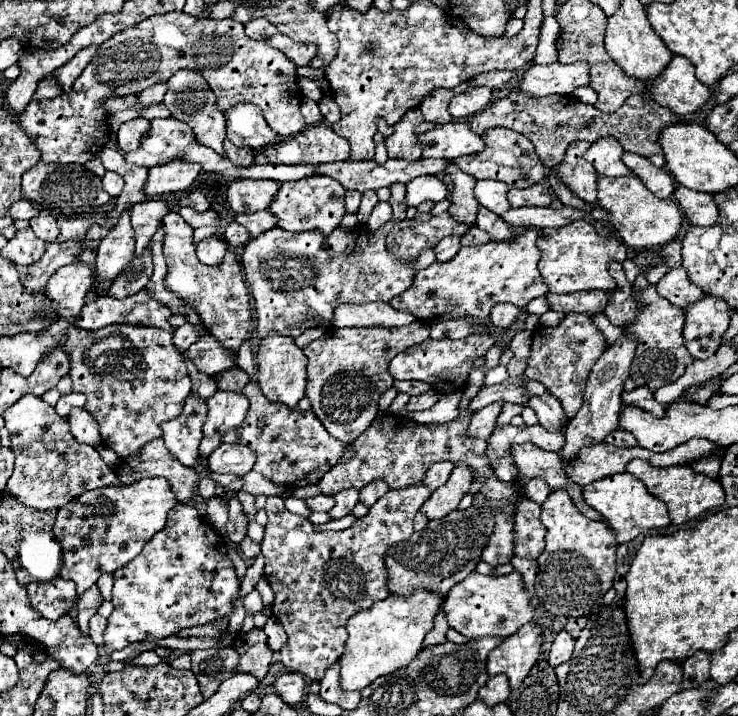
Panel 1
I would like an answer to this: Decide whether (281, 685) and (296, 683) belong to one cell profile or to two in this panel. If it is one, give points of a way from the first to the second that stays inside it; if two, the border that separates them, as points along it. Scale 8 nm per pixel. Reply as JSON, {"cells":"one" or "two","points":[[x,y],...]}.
{"cells":"one","points":[[281,686],[290,688]]}

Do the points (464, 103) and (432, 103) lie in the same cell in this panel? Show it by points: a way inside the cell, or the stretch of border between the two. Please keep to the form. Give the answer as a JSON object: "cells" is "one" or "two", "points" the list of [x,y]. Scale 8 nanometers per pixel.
{"cells":"two","points":[[455,120],[449,114],[449,102],[451,98],[466,92],[470,87]]}

